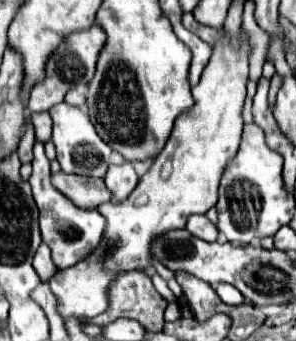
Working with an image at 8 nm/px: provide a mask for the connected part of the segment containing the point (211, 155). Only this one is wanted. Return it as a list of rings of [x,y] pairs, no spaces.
[[[224,25],[218,29],[220,29],[220,37],[212,47],[210,63],[206,65],[206,69],[200,77],[200,83],[192,89],[194,105],[176,119],[174,129],[162,149],[162,153],[156,157],[154,165],[150,167],[150,171],[140,179],[138,187],[128,197],[128,201],[118,203],[118,205],[114,205],[114,203],[98,205],[98,213],[104,215],[104,219],[106,219],[106,229],[104,229],[100,245],[86,259],[78,261],[76,265],[72,265],[64,271],[56,271],[56,275],[50,279],[50,289],[56,297],[58,315],[62,319],[72,317],[82,323],[84,319],[92,319],[92,317],[104,313],[110,305],[108,291],[110,291],[112,281],[116,281],[116,277],[120,273],[146,271],[150,267],[150,261],[152,261],[150,243],[154,243],[156,237],[160,237],[162,233],[168,233],[170,229],[184,229],[186,217],[190,217],[194,213],[206,213],[210,207],[216,205],[218,181],[222,179],[222,173],[226,171],[228,161],[232,161],[234,153],[238,153],[238,145],[240,145],[240,133],[242,133],[242,125],[244,125],[242,107],[244,107],[244,99],[246,99],[248,59],[250,59],[250,39],[248,39],[248,33],[244,31],[244,27],[240,27],[238,35],[236,35],[240,41],[238,49],[232,47],[232,33]]]

